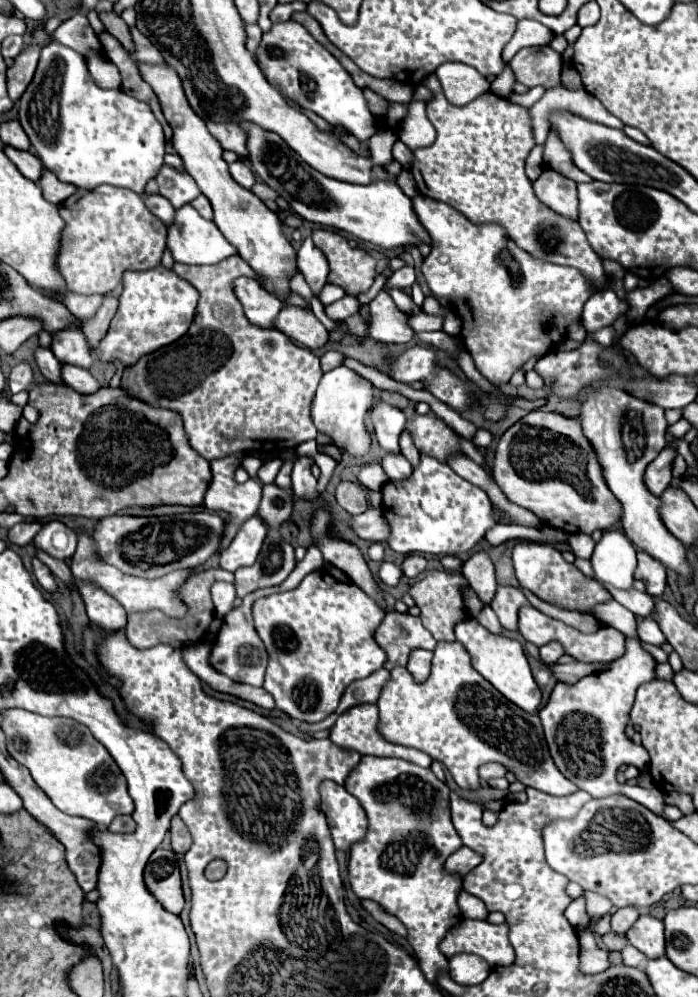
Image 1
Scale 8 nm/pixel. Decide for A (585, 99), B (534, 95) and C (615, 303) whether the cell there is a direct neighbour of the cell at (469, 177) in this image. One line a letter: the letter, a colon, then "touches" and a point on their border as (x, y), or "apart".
A: touches (532, 126)
B: touches (518, 103)
C: touches (601, 290)

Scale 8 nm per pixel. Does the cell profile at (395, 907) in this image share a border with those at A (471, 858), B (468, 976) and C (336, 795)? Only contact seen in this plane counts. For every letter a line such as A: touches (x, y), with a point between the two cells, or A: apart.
A: touches (447, 858)
B: touches (448, 966)
C: touches (364, 812)

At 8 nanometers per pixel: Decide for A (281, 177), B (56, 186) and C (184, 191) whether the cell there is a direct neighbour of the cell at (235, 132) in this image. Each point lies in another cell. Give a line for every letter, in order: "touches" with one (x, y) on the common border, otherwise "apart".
A: touches (245, 140)
B: apart
C: apart

